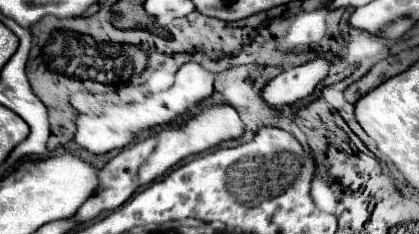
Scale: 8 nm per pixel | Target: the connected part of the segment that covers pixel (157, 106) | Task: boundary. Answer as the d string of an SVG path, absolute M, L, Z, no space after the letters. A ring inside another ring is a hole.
M188 62L176 72L174 86L166 92L150 94L140 104L128 104L128 106L110 104L110 106L104 108L102 116L80 114L78 120L76 120L78 130L76 130L74 140L76 140L76 144L80 144L84 150L88 150L92 154L106 154L110 150L120 150L120 148L132 144L140 132L162 126L162 124L172 124L172 120L176 120L178 116L186 114L190 108L198 106L202 100L212 96L212 92L214 92L212 80L214 80L212 72L204 70L200 64Z

